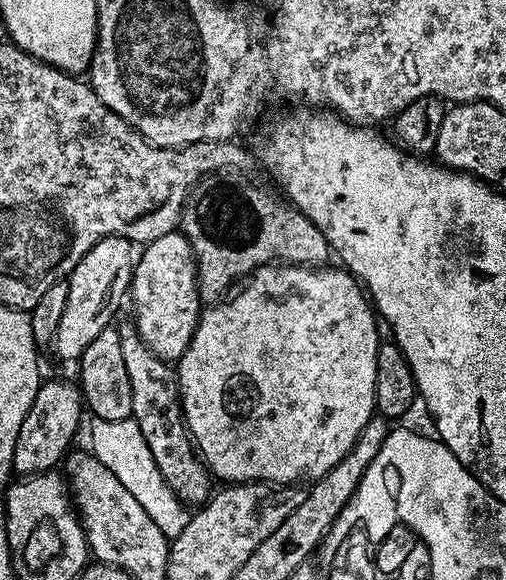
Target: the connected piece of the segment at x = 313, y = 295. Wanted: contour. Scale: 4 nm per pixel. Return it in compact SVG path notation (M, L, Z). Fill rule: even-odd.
M284 263L263 265L253 270L244 282L246 285L242 293L208 306L197 321L195 335L180 361L176 362L175 368L177 382L181 388L181 410L185 413L185 426L188 427L194 446L199 450L210 474L218 482L259 481L278 487L289 487L294 483L317 481L323 475L327 475L327 471L331 471L331 467L335 467L335 463L339 463L339 459L343 459L343 455L347 455L351 447L355 447L363 427L367 427L367 423L374 417L377 407L376 357L383 344L383 337L377 334L377 317L360 282L344 268L335 269L331 266L312 267Z

